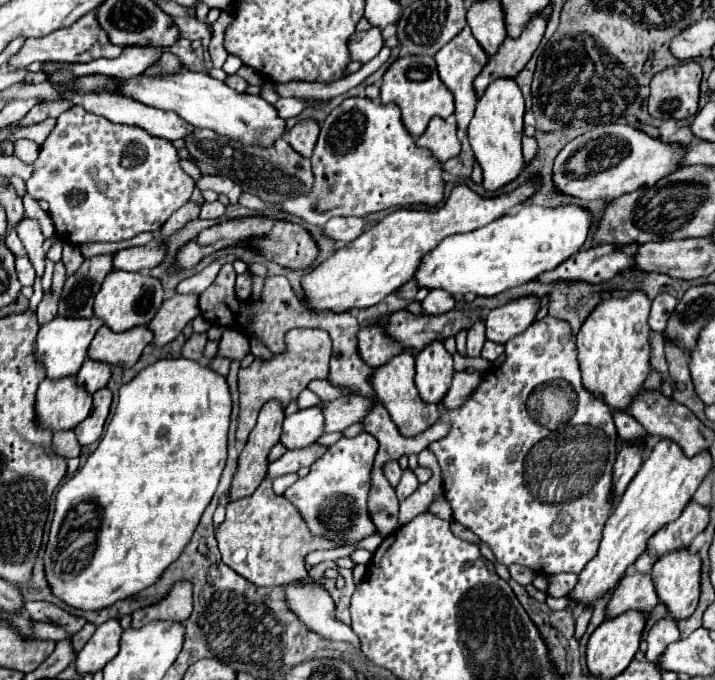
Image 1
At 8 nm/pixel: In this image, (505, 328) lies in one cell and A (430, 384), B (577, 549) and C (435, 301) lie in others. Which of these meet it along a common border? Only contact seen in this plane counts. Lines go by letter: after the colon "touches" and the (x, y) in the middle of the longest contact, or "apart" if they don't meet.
A: apart
B: touches (518, 333)
C: apart

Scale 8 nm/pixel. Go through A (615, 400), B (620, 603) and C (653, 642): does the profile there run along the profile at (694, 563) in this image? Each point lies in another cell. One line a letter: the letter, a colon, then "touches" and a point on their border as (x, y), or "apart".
A: apart
B: touches (654, 587)
C: touches (672, 618)

